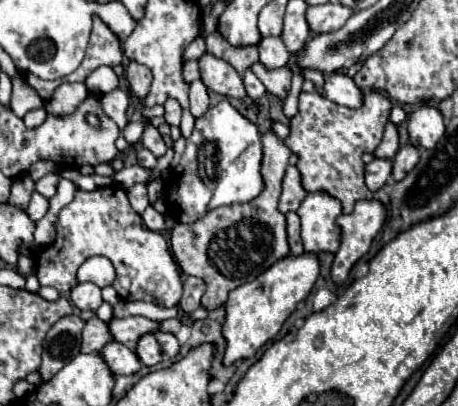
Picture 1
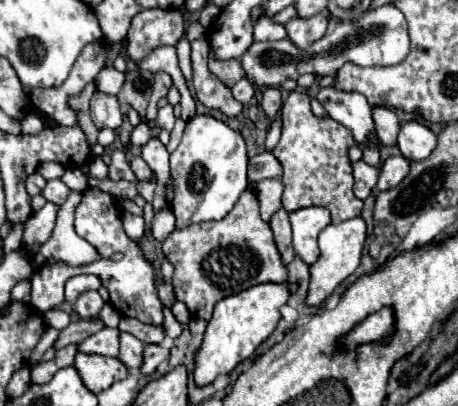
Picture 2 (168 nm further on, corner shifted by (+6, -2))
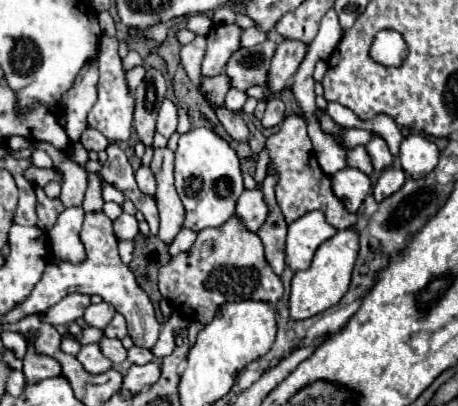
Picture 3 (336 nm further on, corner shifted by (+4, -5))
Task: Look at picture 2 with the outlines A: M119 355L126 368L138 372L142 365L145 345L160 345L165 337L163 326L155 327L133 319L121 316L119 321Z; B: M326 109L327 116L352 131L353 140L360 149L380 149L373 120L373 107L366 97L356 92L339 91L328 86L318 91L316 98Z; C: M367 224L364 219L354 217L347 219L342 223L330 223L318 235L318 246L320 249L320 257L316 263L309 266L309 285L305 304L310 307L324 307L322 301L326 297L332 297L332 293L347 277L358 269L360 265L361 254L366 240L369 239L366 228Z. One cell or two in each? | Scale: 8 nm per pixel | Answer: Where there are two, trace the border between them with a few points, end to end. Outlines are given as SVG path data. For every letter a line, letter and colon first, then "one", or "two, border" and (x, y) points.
A: two, border (120, 332), (130, 332), (145, 344)
B: one
C: one

